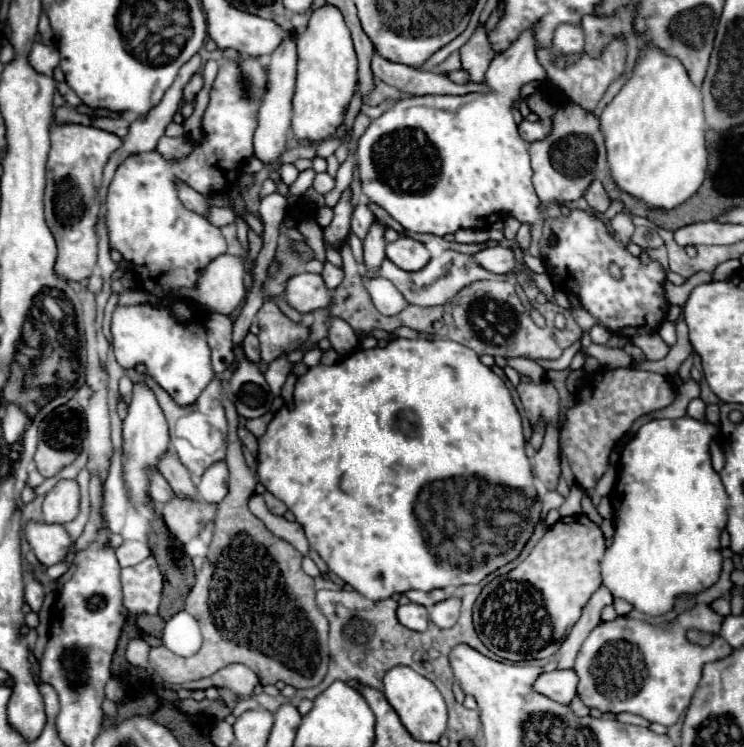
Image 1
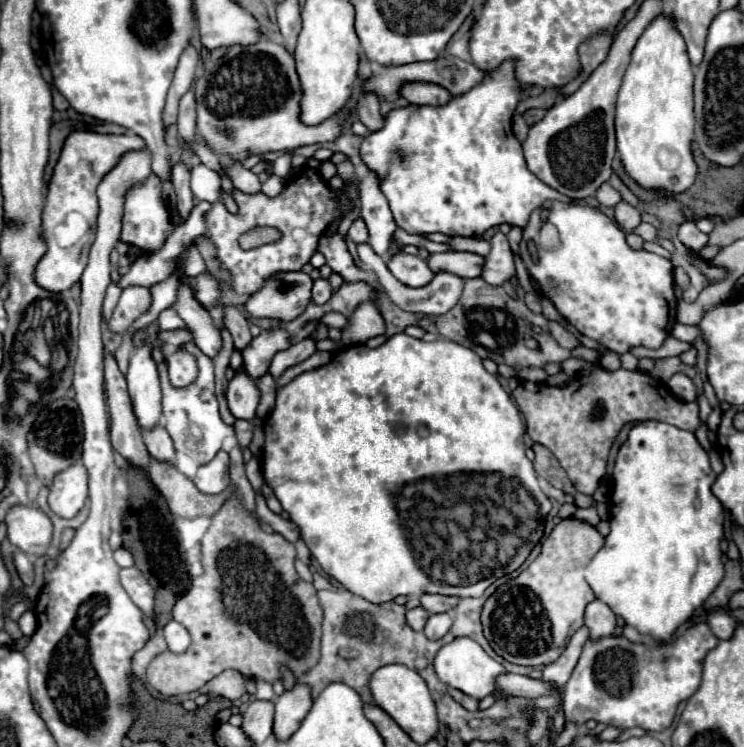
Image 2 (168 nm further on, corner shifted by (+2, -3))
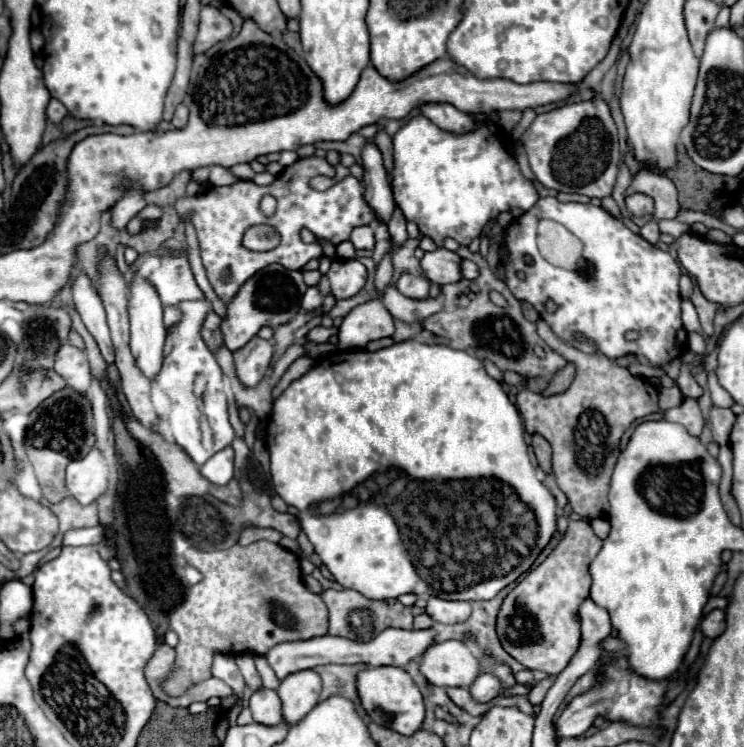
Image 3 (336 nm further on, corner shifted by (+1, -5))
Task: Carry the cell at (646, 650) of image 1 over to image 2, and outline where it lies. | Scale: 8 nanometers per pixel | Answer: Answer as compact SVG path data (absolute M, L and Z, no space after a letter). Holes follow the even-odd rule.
M698 622L696 626L688 628L674 644L666 644L666 646L632 644L622 636L608 636L596 642L588 640L570 680L564 686L562 708L564 708L566 722L574 722L582 726L588 720L596 720L606 726L616 726L620 730L634 728L634 726L644 730L666 730L674 720L678 702L688 700L700 686L704 656L716 644L718 638L710 632L706 622Z

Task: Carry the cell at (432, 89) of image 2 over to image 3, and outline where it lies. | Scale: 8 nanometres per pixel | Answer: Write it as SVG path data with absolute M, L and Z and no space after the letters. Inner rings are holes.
M431 102L431 104L421 104L419 110L423 116L433 120L433 124L437 124L439 128L445 128L449 132L465 132L465 128L469 128L469 114L459 112L451 104L433 104Z

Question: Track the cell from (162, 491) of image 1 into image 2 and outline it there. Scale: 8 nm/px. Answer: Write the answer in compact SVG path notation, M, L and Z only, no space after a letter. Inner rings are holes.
M104 352L104 386L106 386L110 416L112 416L112 426L110 426L112 446L130 464L148 470L150 454L138 432L136 416L132 412L132 402L130 402L128 388L126 388L126 378L118 370L116 358L108 352Z

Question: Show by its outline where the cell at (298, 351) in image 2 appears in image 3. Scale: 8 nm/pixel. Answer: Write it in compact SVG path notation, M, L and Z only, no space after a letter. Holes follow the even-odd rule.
M317 326L317 328L313 328L313 330L305 336L305 342L325 344L331 334L337 334L337 328L323 328L323 326Z

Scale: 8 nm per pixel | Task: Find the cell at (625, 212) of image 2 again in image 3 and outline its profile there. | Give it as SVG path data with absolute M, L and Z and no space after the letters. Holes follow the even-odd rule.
M633 194L627 200L627 210L631 212L631 216L645 216L645 214L653 214L653 200L645 194Z

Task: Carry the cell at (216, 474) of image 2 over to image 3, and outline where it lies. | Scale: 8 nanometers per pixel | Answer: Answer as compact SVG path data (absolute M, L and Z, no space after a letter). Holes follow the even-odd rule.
M227 446L221 452L217 452L215 456L211 456L201 468L199 472L203 474L203 478L207 478L211 484L217 486L225 486L231 478L233 478L233 448Z

